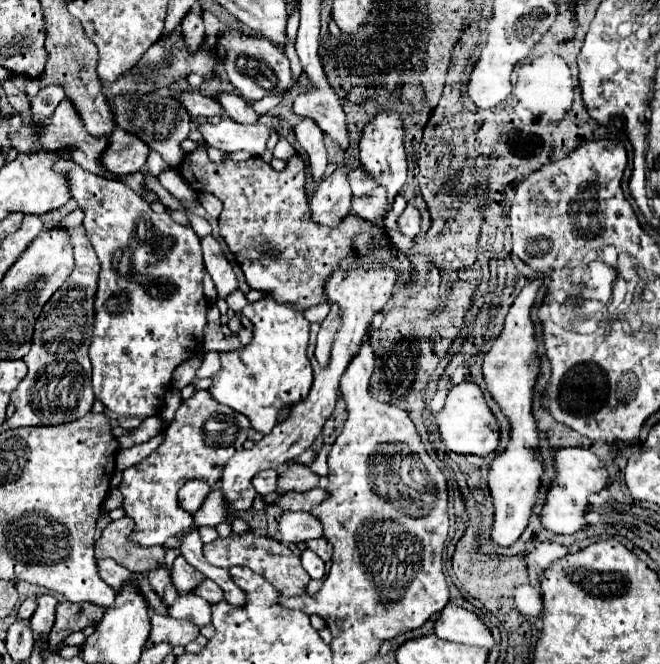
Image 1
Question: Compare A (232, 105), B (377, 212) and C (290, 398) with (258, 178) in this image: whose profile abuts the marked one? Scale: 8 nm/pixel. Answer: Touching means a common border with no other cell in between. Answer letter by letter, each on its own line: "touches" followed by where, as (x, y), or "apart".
A: apart
B: touches (366, 219)
C: touches (285, 303)

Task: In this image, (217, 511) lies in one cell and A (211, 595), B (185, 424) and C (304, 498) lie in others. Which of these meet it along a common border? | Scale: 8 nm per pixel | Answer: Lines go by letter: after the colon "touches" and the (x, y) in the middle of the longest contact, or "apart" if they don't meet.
A: apart
B: touches (194, 521)
C: apart

